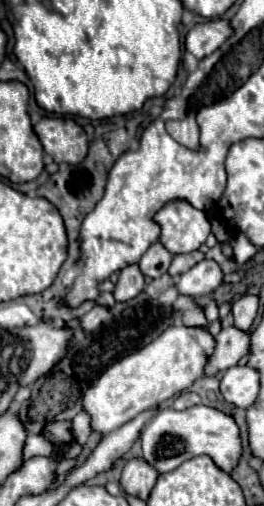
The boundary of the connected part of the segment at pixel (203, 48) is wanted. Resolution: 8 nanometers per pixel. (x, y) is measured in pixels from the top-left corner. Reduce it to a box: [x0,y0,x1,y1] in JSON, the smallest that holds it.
[185,19,233,59]

